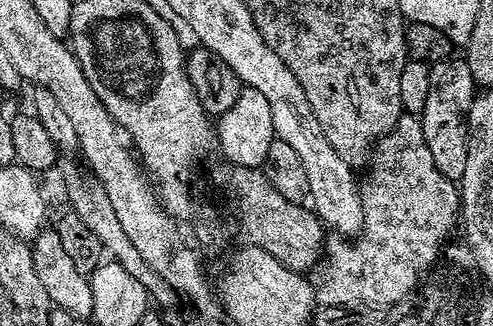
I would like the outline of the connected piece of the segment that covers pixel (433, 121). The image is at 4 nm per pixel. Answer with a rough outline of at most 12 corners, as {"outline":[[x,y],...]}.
{"outline":[[466,58],[430,64],[421,116],[445,177],[462,180],[467,111],[477,88]]}

